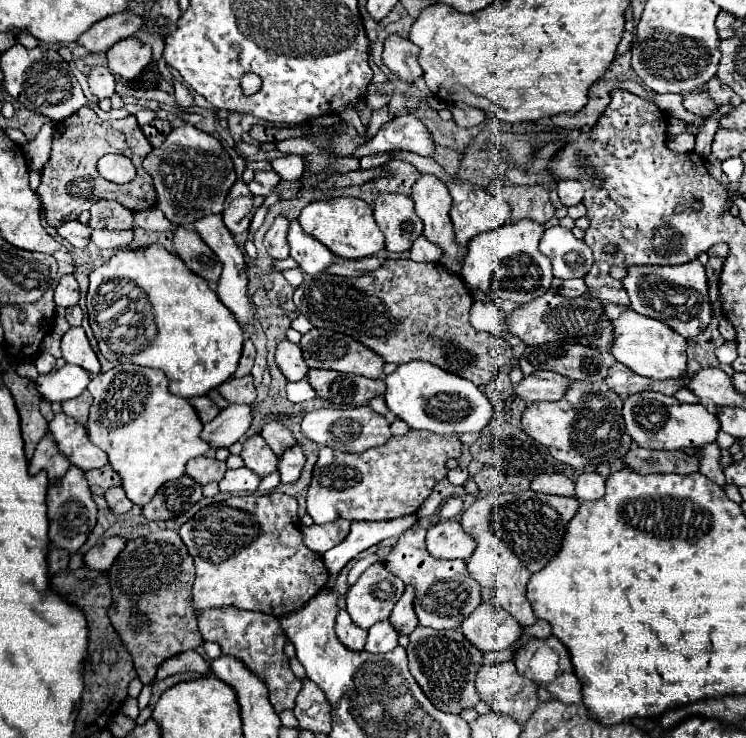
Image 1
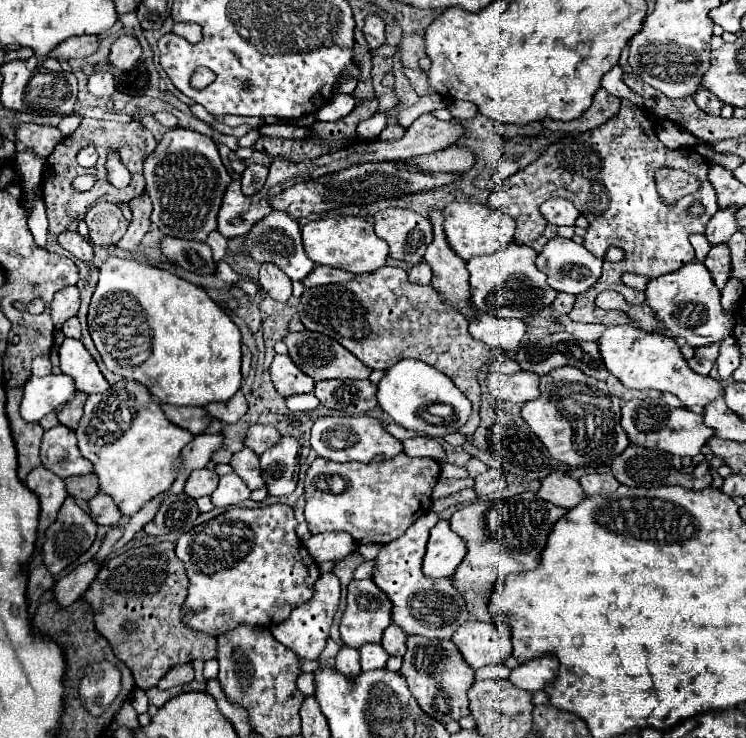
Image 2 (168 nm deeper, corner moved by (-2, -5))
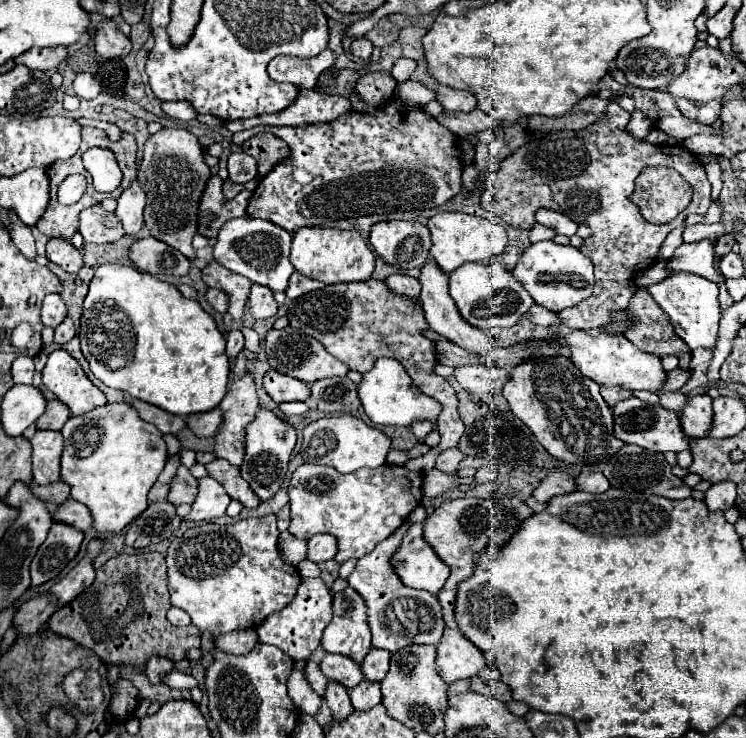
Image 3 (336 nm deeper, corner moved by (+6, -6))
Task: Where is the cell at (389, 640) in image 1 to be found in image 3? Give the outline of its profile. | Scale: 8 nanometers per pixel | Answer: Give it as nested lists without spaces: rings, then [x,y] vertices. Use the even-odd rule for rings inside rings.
[[[325,655],[319,661],[319,669],[327,679],[335,679],[335,683],[343,683],[343,687],[347,689],[353,689],[363,679],[361,665],[345,655]]]

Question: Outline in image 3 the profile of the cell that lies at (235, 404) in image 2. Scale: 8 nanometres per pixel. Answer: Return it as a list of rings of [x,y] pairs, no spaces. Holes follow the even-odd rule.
[[[215,409],[215,411],[205,411],[203,415],[189,415],[185,421],[187,421],[187,427],[193,431],[193,435],[213,437],[223,421],[223,415],[219,409]]]

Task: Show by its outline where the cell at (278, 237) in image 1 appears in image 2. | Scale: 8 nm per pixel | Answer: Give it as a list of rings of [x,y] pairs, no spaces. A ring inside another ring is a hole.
[[[263,262],[259,270],[259,284],[279,302],[289,300],[291,296],[291,286],[293,286],[291,278],[287,278],[287,274],[279,270],[279,266],[271,266],[271,262]]]

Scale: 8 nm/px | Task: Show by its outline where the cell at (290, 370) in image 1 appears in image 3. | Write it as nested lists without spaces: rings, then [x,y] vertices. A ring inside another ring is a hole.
[[[273,369],[267,371],[267,375],[263,379],[263,387],[271,395],[271,399],[277,401],[277,403],[307,401],[309,395],[311,395],[307,383],[303,383],[299,379],[293,379],[293,377],[287,377],[287,375],[281,375]]]

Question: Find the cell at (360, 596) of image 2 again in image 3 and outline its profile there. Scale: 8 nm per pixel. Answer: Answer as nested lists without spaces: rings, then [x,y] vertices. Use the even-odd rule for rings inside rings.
[[[345,587],[333,595],[333,619],[323,631],[321,647],[327,653],[347,655],[355,663],[361,663],[371,649],[367,607],[355,589]]]

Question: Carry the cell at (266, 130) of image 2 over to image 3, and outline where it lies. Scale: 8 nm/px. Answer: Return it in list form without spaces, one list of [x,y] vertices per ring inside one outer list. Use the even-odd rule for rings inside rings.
[[[389,99],[373,113],[349,111],[331,123],[253,127],[235,133],[233,142],[242,146],[255,131],[271,131],[287,141],[289,159],[259,181],[249,199],[247,215],[251,219],[267,219],[289,233],[301,227],[321,227],[341,217],[433,209],[461,191],[459,139],[421,107],[405,105],[397,99]]]

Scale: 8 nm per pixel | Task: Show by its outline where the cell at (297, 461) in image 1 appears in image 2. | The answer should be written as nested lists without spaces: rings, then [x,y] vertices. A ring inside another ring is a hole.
[[[283,436],[277,446],[261,454],[261,470],[271,496],[291,494],[297,488],[299,442]]]

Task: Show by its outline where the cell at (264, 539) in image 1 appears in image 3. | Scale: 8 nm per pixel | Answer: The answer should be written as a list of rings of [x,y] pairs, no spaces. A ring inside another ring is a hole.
[[[275,515],[243,519],[231,525],[219,525],[215,521],[209,521],[187,529],[183,537],[175,539],[169,545],[165,557],[171,605],[187,611],[193,625],[199,627],[199,631],[209,631],[215,637],[223,633],[231,633],[235,629],[259,627],[259,623],[263,623],[267,615],[291,603],[301,583],[297,569],[281,559],[277,539],[279,539],[279,531],[277,531]]]

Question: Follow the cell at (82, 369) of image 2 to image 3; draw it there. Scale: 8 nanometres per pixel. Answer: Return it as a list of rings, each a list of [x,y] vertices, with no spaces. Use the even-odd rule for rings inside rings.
[[[63,349],[49,355],[43,369],[43,385],[69,407],[71,415],[85,415],[99,405],[107,405],[107,397],[87,379],[81,365]]]

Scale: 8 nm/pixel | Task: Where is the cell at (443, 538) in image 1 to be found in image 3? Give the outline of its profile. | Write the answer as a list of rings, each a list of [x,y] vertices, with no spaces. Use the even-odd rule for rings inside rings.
[[[415,523],[403,535],[399,551],[391,557],[391,567],[401,583],[411,589],[423,589],[437,595],[449,577],[449,567],[435,555],[423,539],[423,523]]]

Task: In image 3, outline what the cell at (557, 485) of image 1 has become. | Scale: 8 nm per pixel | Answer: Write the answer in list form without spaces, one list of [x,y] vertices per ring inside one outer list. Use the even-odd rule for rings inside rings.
[[[551,471],[547,473],[547,477],[541,481],[541,485],[533,491],[533,497],[539,501],[539,503],[547,503],[551,497],[555,495],[565,495],[565,493],[571,493],[575,491],[575,479],[569,475],[569,473],[563,473],[563,471]]]

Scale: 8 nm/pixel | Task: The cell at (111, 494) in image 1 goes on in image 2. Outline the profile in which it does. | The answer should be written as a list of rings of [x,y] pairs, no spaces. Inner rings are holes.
[[[99,492],[95,498],[91,498],[89,506],[91,506],[89,514],[97,524],[115,526],[121,520],[119,506],[115,506],[115,502],[111,502],[111,498],[107,498],[107,494],[103,494],[103,492]]]

